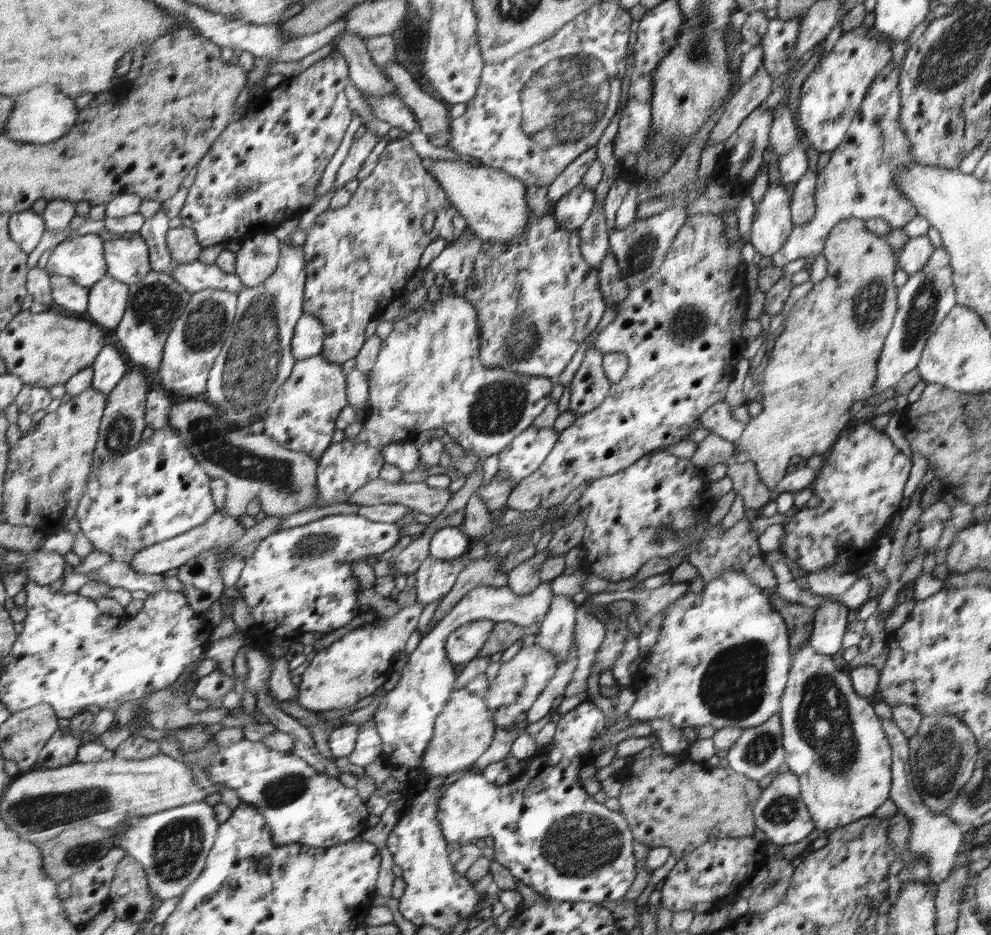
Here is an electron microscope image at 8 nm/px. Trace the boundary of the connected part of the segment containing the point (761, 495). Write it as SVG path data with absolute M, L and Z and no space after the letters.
M752 461L730 464L727 476L733 482L732 491L742 495L745 508L763 508L768 503L771 489L761 483Z

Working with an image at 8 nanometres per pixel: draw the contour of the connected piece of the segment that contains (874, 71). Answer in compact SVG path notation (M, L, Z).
M862 24L850 32L842 33L833 49L821 57L802 84L796 125L804 131L808 142L818 153L832 152L844 140L868 87L893 60L891 46L886 41L870 37L868 30L870 27Z

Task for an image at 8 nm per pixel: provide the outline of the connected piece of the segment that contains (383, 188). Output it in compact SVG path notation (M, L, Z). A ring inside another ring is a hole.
M401 137L396 140L391 140L387 144L384 152L382 152L380 160L378 160L378 164L376 164L373 172L359 182L348 204L336 210L328 208L318 216L317 220L312 223L310 231L308 231L306 242L302 246L303 248L308 248L308 300L304 300L303 308L308 308L308 314L310 316L319 317L322 321L323 328L326 331L326 338L323 340L323 351L321 355L329 361L334 362L334 364L340 364L342 366L343 362L350 360L350 358L355 358L355 356L358 355L360 346L365 343L364 330L366 330L367 324L372 320L372 316L380 310L380 306L386 308L392 300L403 297L402 288L404 288L410 278L414 276L414 272L416 272L416 268L418 268L418 260L420 260L420 256L422 256L422 252L424 252L426 246L438 239L446 241L447 246L450 246L456 239L460 239L464 233L470 230L467 225L467 220L464 220L464 216L459 212L459 209L449 200L447 193L444 188L440 186L439 181L427 171L426 165L427 161L422 160L412 149L410 141L403 140ZM428 212L433 212L436 215L436 220L434 220L432 230L430 230L430 232L424 232L422 219Z

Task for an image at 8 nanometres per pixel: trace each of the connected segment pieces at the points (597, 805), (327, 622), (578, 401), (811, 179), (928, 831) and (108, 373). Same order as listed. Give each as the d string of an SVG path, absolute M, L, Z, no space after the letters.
M589 699L584 700L558 720L552 740L554 747L525 761L520 774L510 782L497 786L488 783L482 773L470 771L451 783L437 804L437 820L442 824L444 840L460 846L472 838L492 836L493 859L508 868L518 881L544 897L592 903L624 898L637 878L631 826L617 811L606 808L604 803L596 802L592 795L584 792L578 784L578 762L572 760L588 754L588 746L602 728L604 712Z
M350 513L321 516L304 526L276 530L261 540L254 554L245 561L235 585L253 620L253 626L246 631L246 638L265 648L273 638L286 637L286 634L292 632L296 632L299 638L300 634L327 634L346 626L352 618L358 616L356 594L359 580L353 575L352 566L356 562L366 561L366 556L378 557L378 554L384 554L386 550L394 549L394 546L398 546L398 527L395 523L376 522Z
M594 343L589 344L581 363L571 380L567 409L577 416L577 421L602 406L613 385L603 369L603 354Z
M808 168L804 176L798 180L792 195L792 212L794 213L794 222L796 225L808 225L816 210L815 205L815 184L817 174Z
M879 718L883 720L883 728L886 730L888 740L891 741L892 748L894 749L894 783L896 788L892 788L891 790L891 799L894 804L897 806L898 812L902 815L907 816L912 819L913 825L911 827L912 837L910 837L910 850L913 856L924 857L931 864L931 880L934 884L938 884L942 882L953 869L955 865L956 859L958 857L958 852L960 852L960 848L962 848L962 837L966 828L968 828L965 824L960 824L954 822L950 817L946 814L934 814L929 811L929 808L922 802L921 796L919 793L915 791L913 787L913 776L911 773L911 766L909 763L909 738L902 734L902 731L896 726L894 720L888 720Z
M109 344L97 356L92 368L95 371L93 387L104 394L110 394L130 370L130 364L118 345Z

